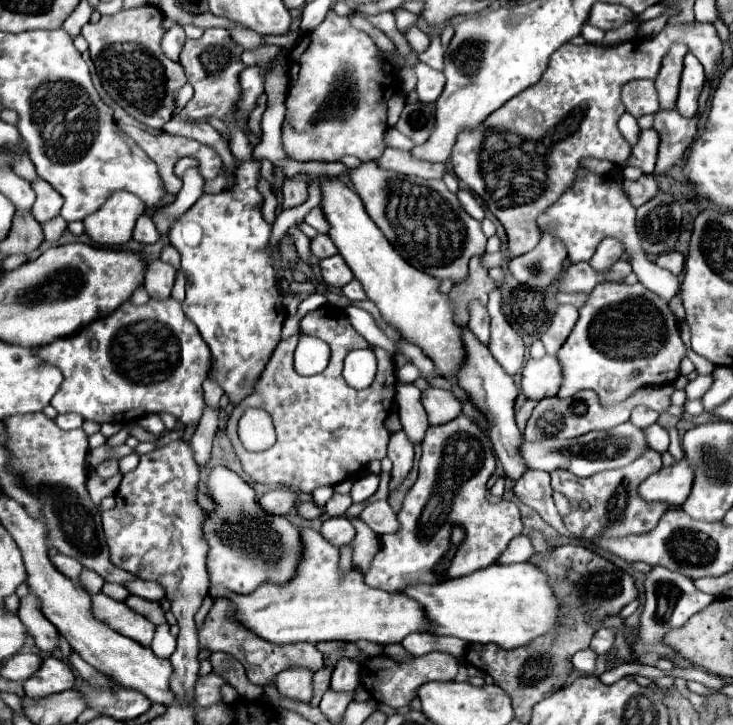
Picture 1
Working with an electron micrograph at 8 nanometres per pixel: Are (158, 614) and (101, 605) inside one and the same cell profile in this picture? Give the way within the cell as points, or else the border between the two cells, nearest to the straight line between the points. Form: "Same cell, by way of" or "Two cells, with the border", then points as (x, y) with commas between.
Two cells, with the border (123, 601), (132, 611), (135, 611), (136, 613), (143, 615), (148, 621), (151, 621), (155, 626)

